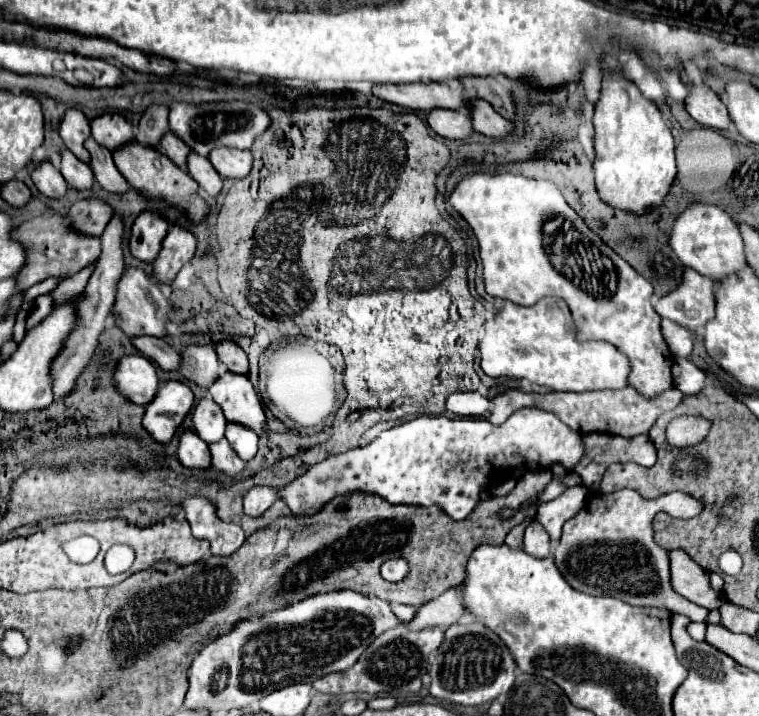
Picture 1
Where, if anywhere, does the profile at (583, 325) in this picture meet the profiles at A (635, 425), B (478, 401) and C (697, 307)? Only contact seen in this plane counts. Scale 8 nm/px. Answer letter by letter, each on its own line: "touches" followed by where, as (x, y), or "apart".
A: touches (646, 397)
B: apart
C: touches (655, 310)

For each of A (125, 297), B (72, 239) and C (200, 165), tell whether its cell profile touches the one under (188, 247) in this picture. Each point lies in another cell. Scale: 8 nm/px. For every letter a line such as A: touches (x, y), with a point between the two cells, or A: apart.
A: touches (156, 283)
B: apart
C: apart

